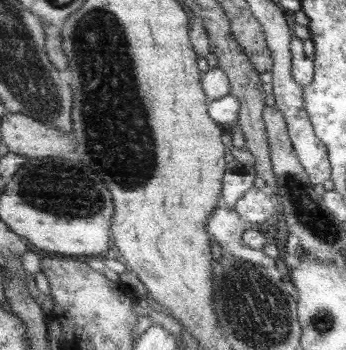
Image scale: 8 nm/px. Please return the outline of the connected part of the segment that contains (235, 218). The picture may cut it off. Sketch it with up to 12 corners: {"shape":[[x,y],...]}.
{"shape":[[224,201],[208,218],[208,232],[225,253],[252,264],[274,257],[244,243],[248,221]]}

